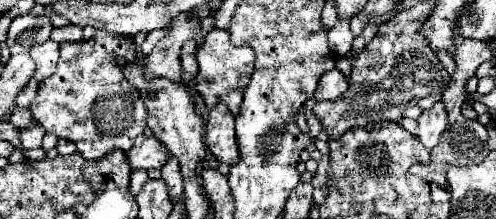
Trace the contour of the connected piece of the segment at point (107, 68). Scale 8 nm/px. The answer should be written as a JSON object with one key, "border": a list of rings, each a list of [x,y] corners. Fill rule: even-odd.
{"border":[[[97,31],[89,41],[61,43],[59,47],[61,57],[57,71],[39,83],[37,97],[29,107],[33,119],[45,129],[45,133],[73,141],[85,159],[101,159],[113,149],[129,151],[147,127],[145,105],[137,89],[125,81],[119,69],[127,59],[129,41],[113,37],[113,33]]]}

